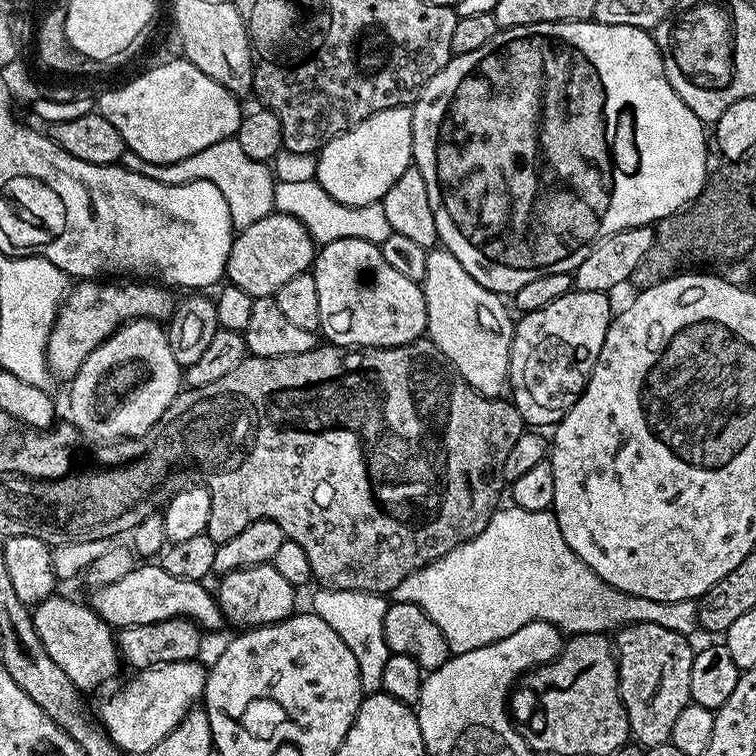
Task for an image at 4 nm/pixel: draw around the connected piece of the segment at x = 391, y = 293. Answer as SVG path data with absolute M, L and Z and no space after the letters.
M342 238L338 242L323 245L317 251L310 269L318 286L319 331L329 345L342 348L389 348L421 339L428 331L426 298L419 283L411 281L390 266L380 253L379 244L371 244L362 238Z

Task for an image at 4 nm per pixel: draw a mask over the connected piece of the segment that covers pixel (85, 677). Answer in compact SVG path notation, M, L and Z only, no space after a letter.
M60 595L47 596L41 604L31 609L34 630L38 630L38 638L42 638L46 654L50 654L54 662L58 662L59 668L64 671L66 678L70 678L70 682L74 682L76 688L96 688L122 668L122 657L114 629L97 614L95 608L87 603L84 605L76 600L67 600Z

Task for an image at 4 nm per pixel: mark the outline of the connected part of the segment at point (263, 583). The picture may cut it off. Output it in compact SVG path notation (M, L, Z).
M259 564L242 570L225 572L219 577L220 612L230 625L237 624L237 629L251 630L264 624L276 624L279 620L293 615L297 611L297 589L293 588L272 564Z

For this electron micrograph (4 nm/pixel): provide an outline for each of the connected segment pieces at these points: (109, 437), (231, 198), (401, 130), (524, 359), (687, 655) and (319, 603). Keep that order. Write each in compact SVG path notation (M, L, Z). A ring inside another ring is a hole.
M137 318L123 324L118 331L106 337L92 351L90 358L86 358L86 362L82 362L82 366L72 377L70 387L72 387L68 392L68 412L72 415L69 416L70 423L82 433L85 430L94 430L94 433L102 430L104 442L122 440L146 434L146 430L150 430L154 426L154 422L158 422L162 418L162 414L166 414L170 402L174 402L174 398L182 390L182 366L174 358L173 352L170 351L170 342L165 325L159 320ZM126 358L144 358L150 364L150 370L152 370L150 382L146 382L138 390L138 394L134 394L106 422L94 424L94 426L84 426L86 424L84 416L86 416L86 410L88 410L90 394L92 394L94 384L96 384L96 376L100 376L108 366L116 364L118 360L126 360Z
M235 138L214 142L214 146L206 146L206 150L198 150L198 154L190 154L190 158L182 158L182 162L173 164L155 164L146 162L146 158L138 158L138 154L125 151L123 167L134 174L142 174L146 178L154 178L163 184L189 184L195 180L214 182L218 190L222 190L222 198L226 198L226 206L230 206L230 218L233 229L239 230L258 222L258 218L266 218L274 211L273 169L263 160L255 160L242 151Z
M405 106L403 108L387 108L338 134L326 146L321 148L316 159L315 180L334 198L334 202L342 202L346 206L366 206L383 201L386 190L406 174L408 168L413 167L412 159L412 109Z
M573 290L550 302L550 306L542 306L542 310L523 313L515 321L508 388L525 425L559 424L584 392L594 362L598 362L602 342L606 342L606 330L612 325L614 307L608 300L611 299L606 292Z
M625 624L615 633L616 669L620 679L620 697L628 715L628 731L634 737L635 743L645 749L671 741L674 721L677 720L678 714L682 714L682 710L686 710L691 701L690 670L694 648L688 643L689 637L653 624Z
M315 589L311 611L333 627L342 642L350 649L350 654L358 663L361 689L373 692L381 689L382 668L391 655L384 638L385 612L389 603L381 593L366 591L338 591L336 589Z

